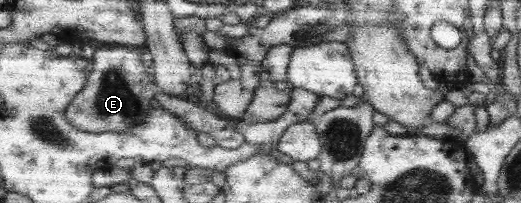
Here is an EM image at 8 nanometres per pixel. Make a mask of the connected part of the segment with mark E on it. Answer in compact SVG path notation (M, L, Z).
M106 46L94 54L95 69L91 72L84 90L69 106L67 118L74 126L96 134L128 131L144 124L152 109L152 98L158 92L153 85L154 78L142 62L142 53L134 47Z

